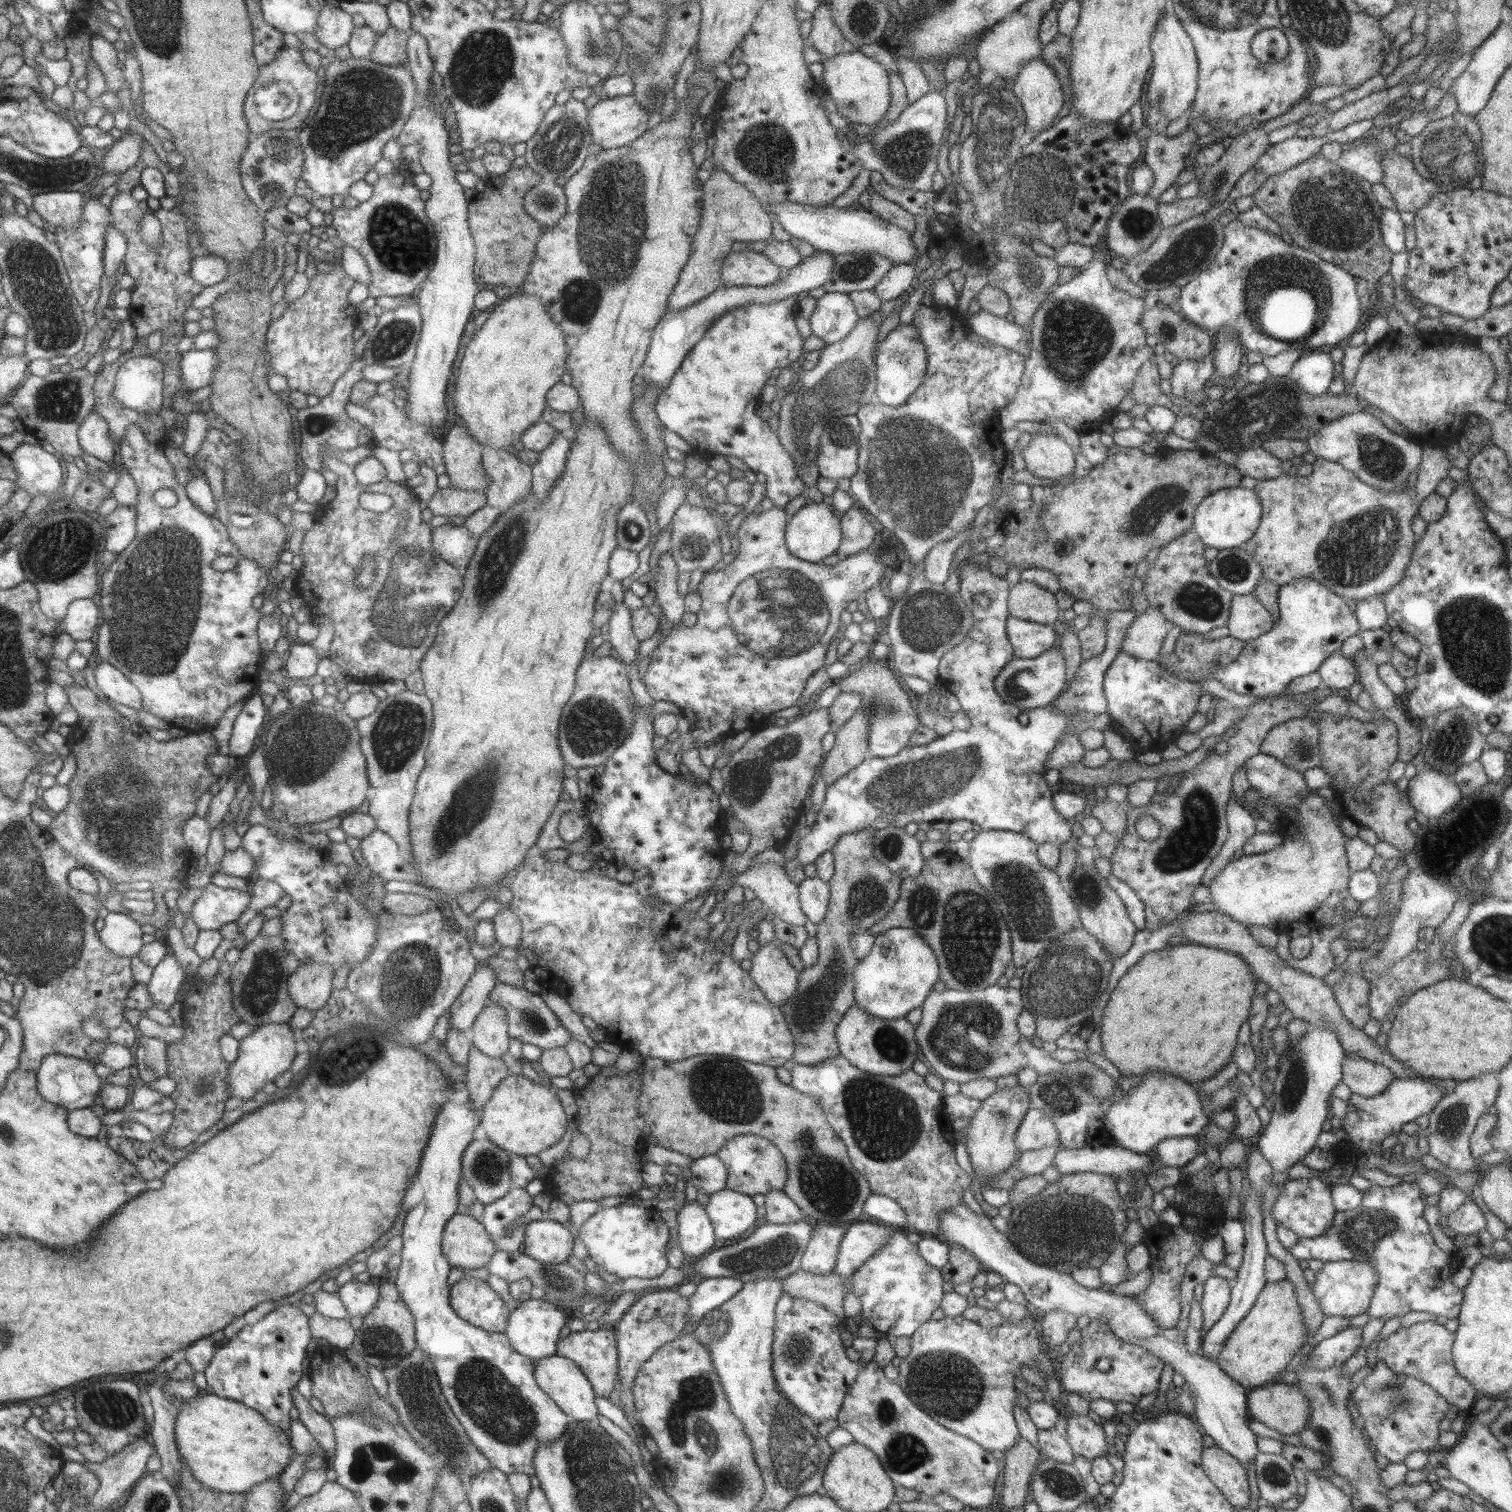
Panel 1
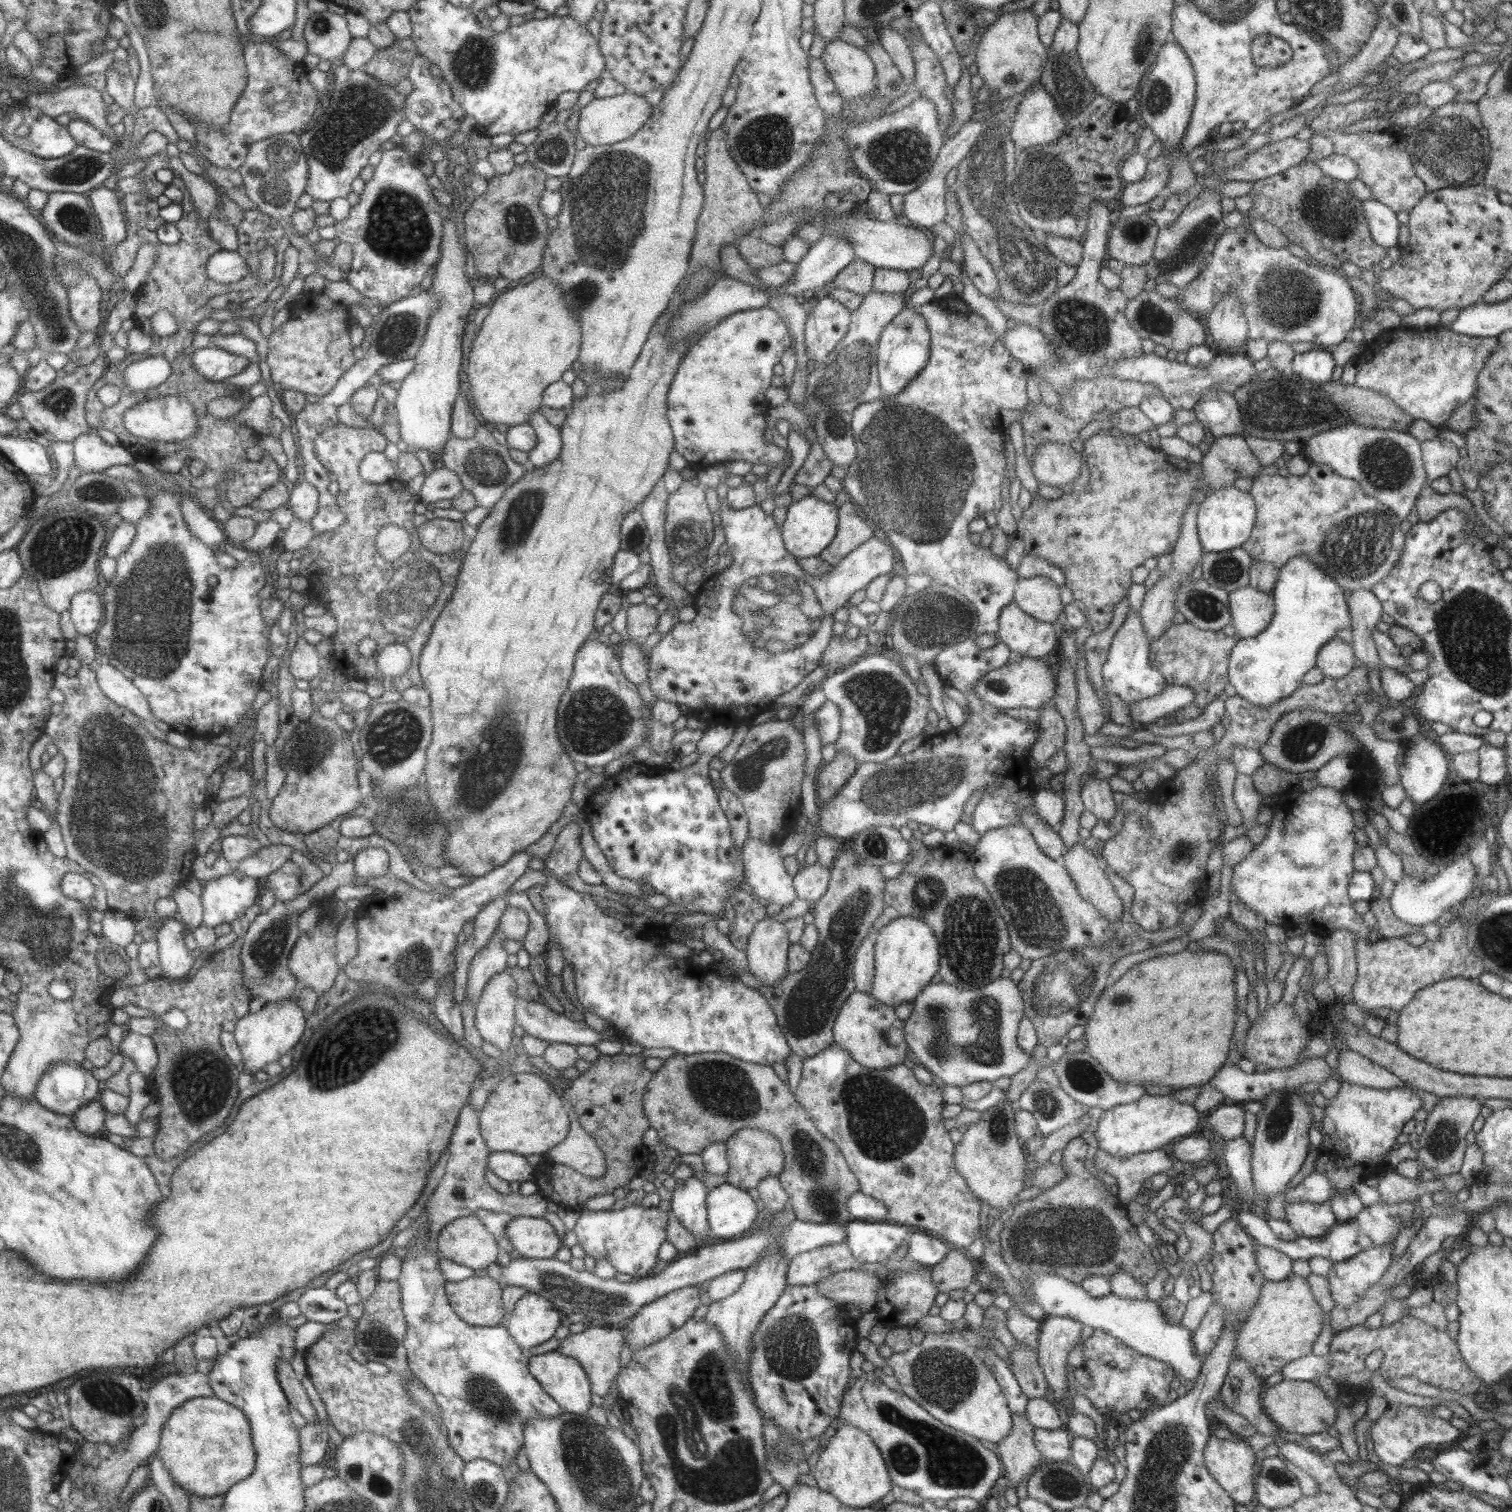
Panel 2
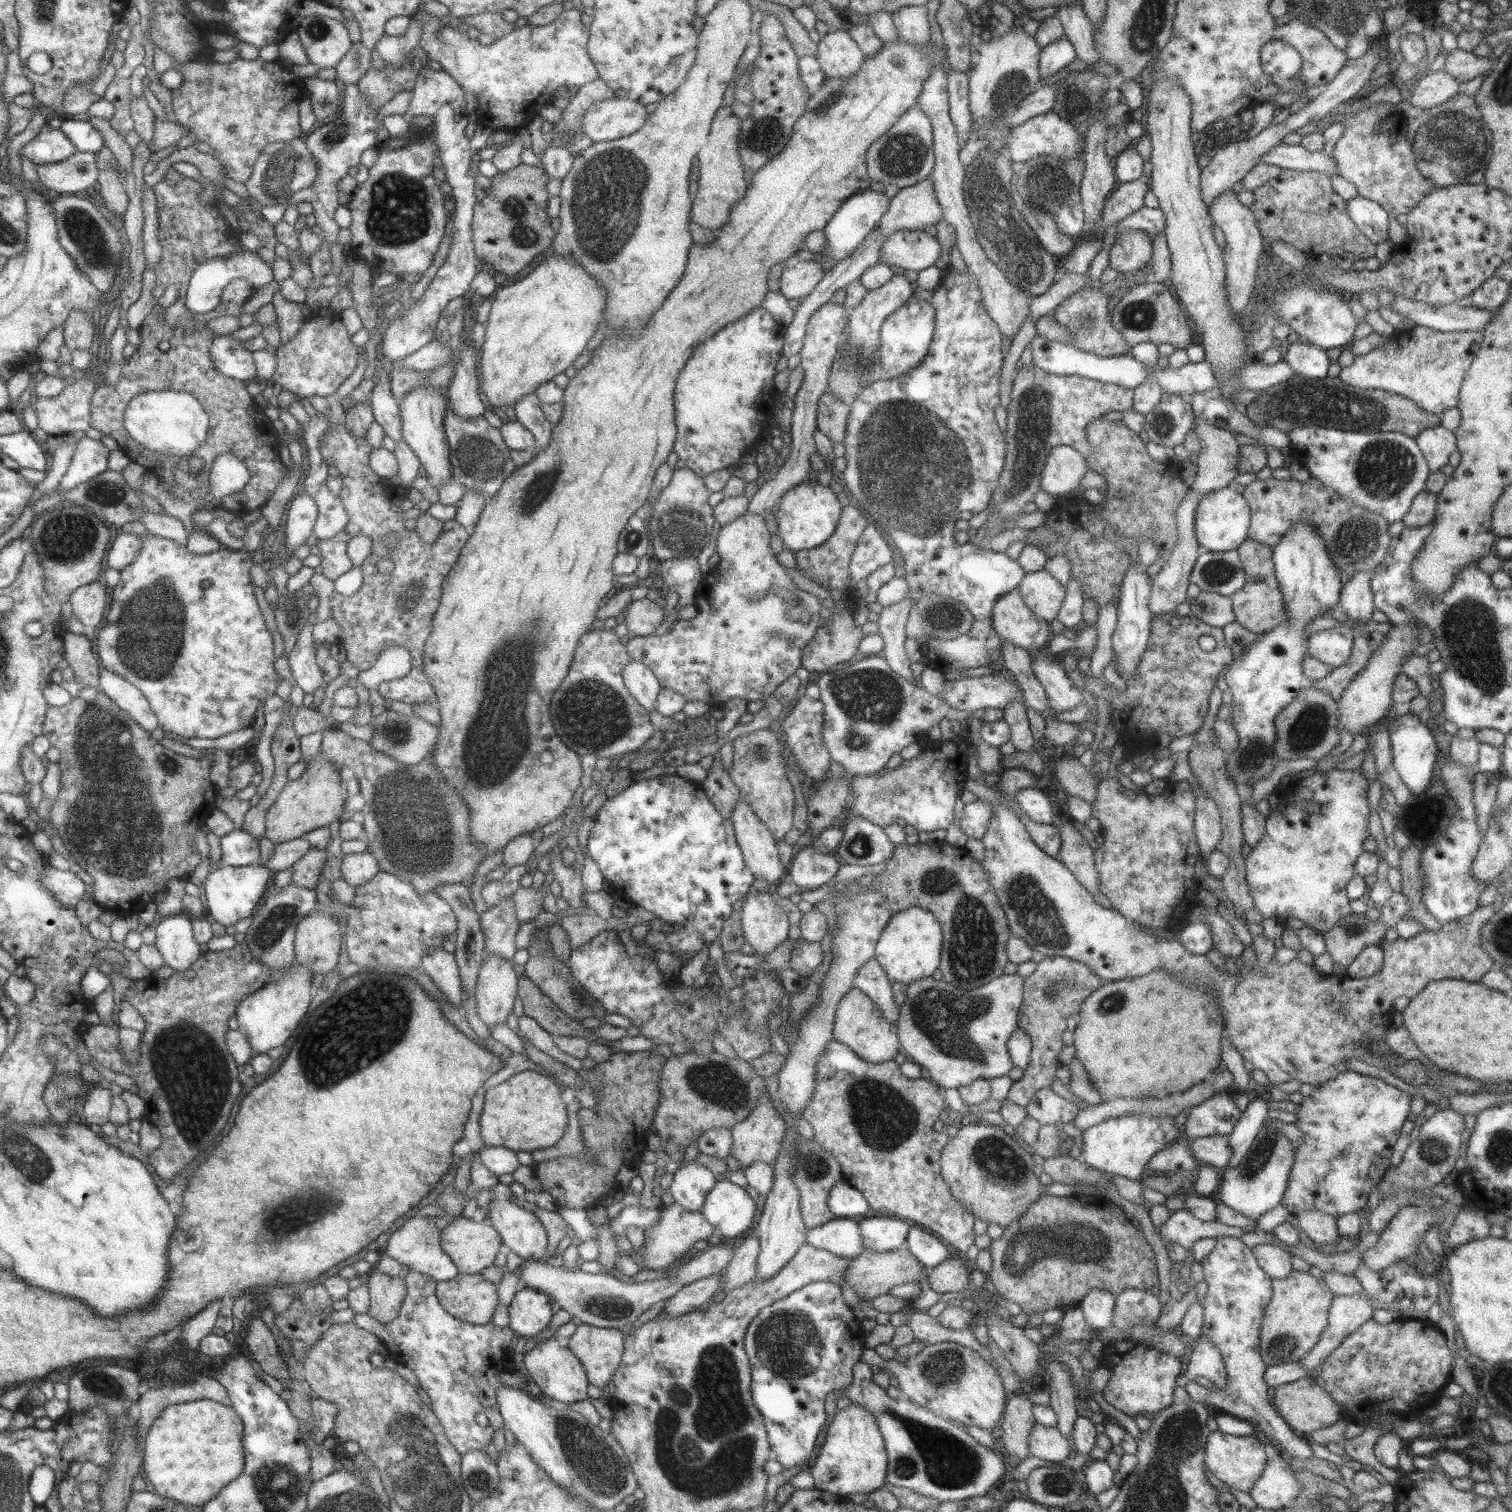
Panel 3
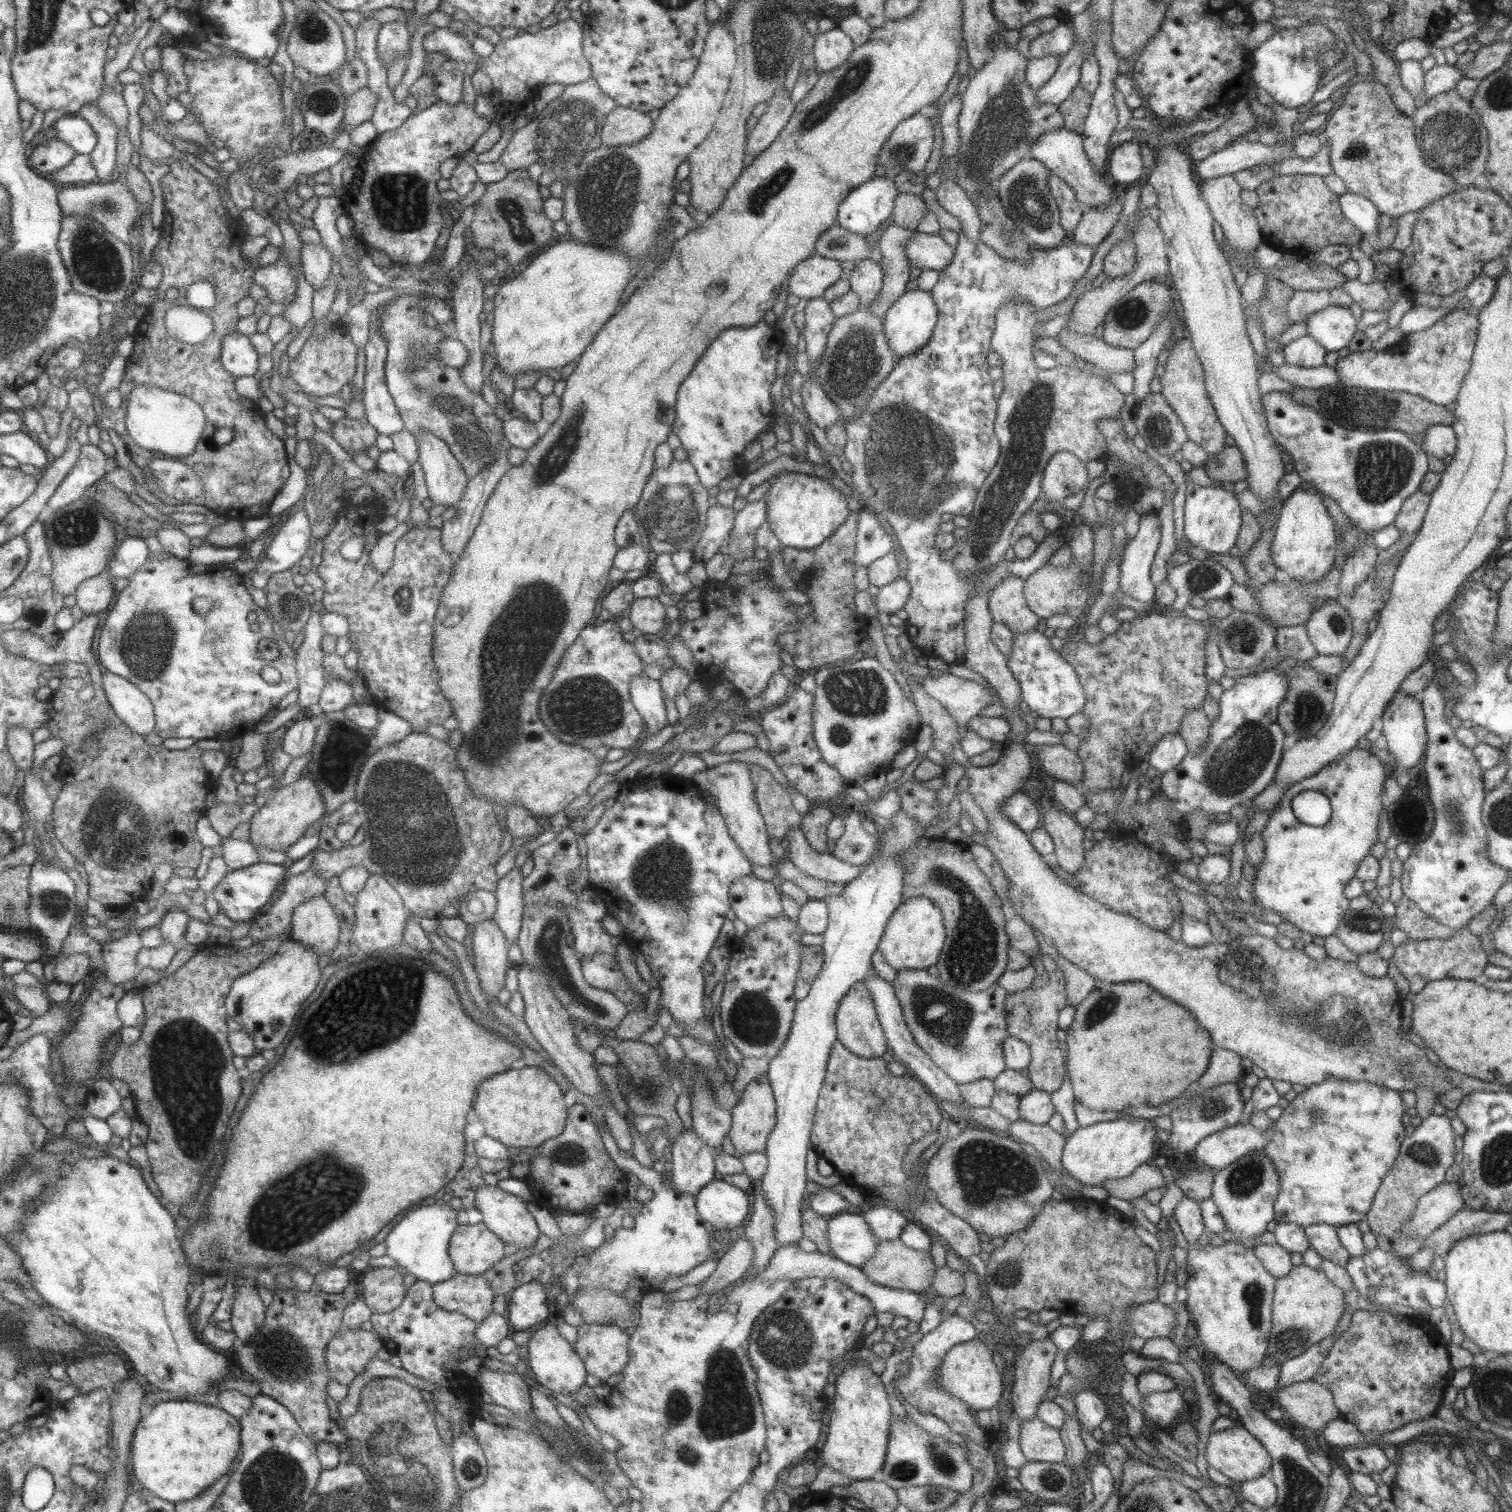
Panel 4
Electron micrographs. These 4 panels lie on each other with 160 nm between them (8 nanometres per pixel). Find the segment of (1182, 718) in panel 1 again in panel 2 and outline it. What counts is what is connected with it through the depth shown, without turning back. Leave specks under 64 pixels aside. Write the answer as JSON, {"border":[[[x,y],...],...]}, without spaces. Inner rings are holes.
{"border":[[[1130,608],[1123,622],[1112,636],[1106,661],[1102,666],[1102,679],[1106,693],[1117,695],[1127,708],[1131,702],[1137,702],[1137,700],[1151,698],[1151,696],[1159,694],[1167,685],[1160,672],[1152,669],[1149,664],[1149,647],[1150,640],[1143,628],[1140,611]]]}

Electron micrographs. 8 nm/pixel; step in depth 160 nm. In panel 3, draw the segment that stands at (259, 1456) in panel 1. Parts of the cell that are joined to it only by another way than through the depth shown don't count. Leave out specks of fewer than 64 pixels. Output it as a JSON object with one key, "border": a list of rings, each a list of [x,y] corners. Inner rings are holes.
{"border":[[[215,1400],[169,1406],[149,1430],[143,1473],[157,1494],[185,1505],[204,1506],[243,1472],[246,1463],[244,1426],[233,1406]]]}

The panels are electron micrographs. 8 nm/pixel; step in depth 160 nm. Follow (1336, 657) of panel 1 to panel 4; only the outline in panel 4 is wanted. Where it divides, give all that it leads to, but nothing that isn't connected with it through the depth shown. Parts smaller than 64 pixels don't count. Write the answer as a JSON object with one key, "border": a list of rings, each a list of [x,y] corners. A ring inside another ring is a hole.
{"border":[[[1327,601],[1312,609],[1304,625],[1318,654],[1344,654],[1352,635],[1352,618],[1337,601]]]}

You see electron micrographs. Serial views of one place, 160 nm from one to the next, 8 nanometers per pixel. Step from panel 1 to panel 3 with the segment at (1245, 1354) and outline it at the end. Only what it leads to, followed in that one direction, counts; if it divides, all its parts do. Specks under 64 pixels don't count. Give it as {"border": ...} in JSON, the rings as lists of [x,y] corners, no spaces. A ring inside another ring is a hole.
{"border":[[[1293,1269],[1285,1278],[1271,1279],[1271,1286],[1272,1295],[1269,1304],[1264,1308],[1260,1326],[1258,1351],[1266,1365],[1287,1364],[1298,1361],[1316,1344],[1323,1329],[1327,1328],[1328,1310],[1334,1294],[1321,1279],[1311,1276],[1307,1271],[1296,1271]]]}

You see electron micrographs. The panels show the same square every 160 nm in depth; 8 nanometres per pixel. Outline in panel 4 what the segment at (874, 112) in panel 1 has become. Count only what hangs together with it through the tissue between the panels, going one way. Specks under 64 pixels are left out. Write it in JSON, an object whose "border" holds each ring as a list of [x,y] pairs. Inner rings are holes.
{"border":[[[839,27],[817,33],[814,36],[812,54],[819,72],[831,71],[844,64],[844,60],[854,49],[852,40]]]}

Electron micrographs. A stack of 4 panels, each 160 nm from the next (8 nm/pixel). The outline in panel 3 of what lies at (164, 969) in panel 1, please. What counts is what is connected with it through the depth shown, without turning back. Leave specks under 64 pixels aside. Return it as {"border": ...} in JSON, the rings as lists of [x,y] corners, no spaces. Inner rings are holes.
{"border":[[[187,914],[165,916],[156,928],[156,946],[165,958],[166,966],[174,971],[184,971],[201,956],[201,944],[194,936],[192,918]]]}

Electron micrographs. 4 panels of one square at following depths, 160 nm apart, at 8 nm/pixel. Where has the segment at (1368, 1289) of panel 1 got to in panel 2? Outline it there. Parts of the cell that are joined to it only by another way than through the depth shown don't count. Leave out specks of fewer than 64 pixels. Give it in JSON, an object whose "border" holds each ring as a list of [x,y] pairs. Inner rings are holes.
{"border":[[[1393,1242],[1358,1252],[1351,1258],[1334,1263],[1326,1276],[1335,1305],[1353,1304],[1392,1263]]]}

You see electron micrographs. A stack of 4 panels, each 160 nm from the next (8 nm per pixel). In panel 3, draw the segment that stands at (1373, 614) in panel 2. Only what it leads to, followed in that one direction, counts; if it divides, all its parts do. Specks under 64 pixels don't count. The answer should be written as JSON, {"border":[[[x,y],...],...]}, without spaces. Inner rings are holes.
{"border":[[[1370,570],[1354,572],[1348,577],[1346,583],[1342,584],[1341,590],[1339,591],[1337,606],[1339,606],[1342,612],[1347,614],[1349,618],[1353,618],[1353,620],[1357,620],[1357,622],[1367,622],[1367,620],[1371,620],[1371,612],[1375,610],[1370,589],[1370,576],[1372,573]]]}

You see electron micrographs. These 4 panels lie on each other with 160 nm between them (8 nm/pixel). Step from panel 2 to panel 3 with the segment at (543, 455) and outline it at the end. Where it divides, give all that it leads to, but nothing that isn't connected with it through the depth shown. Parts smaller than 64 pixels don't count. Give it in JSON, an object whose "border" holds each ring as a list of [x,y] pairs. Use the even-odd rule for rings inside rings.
{"border":[[[533,393],[524,394],[514,402],[515,421],[519,422],[534,438],[535,452],[547,448],[551,440],[553,424],[549,423],[542,414],[540,400]]]}

